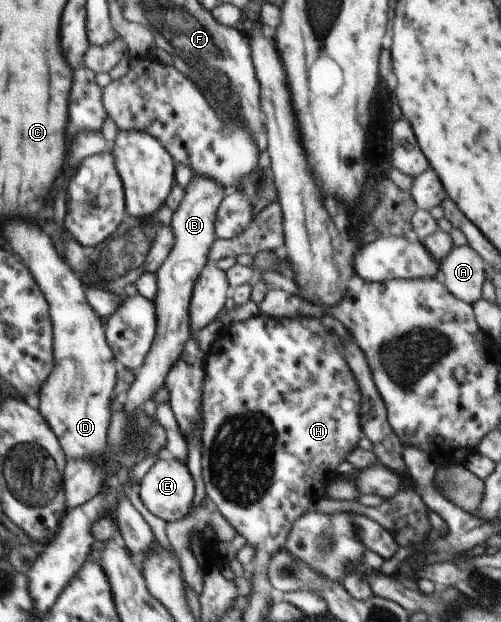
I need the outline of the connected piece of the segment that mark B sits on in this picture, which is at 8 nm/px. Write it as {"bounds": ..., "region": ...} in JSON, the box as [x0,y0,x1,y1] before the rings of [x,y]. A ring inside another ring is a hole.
{"bounds":[123,175,226,413],"region":[[[194,175],[194,179],[184,190],[180,207],[173,213],[171,228],[174,233],[174,247],[155,273],[157,294],[153,302],[156,309],[156,331],[150,351],[144,358],[144,365],[135,374],[134,381],[127,391],[123,409],[128,413],[136,413],[138,409],[143,409],[144,403],[156,391],[162,389],[170,367],[174,367],[174,363],[184,352],[184,343],[192,336],[189,309],[194,283],[206,267],[210,247],[216,241],[216,216],[226,193],[220,183],[214,183],[212,179],[206,179],[202,175]]]}

